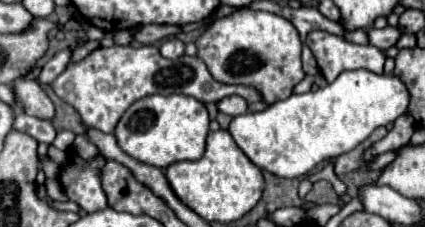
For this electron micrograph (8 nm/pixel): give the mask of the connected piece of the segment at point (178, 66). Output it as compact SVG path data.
M110 46L96 48L84 60L70 64L54 82L54 92L68 104L72 104L82 122L90 128L98 128L112 134L120 116L140 98L150 94L186 94L200 102L218 102L226 96L238 94L248 102L260 102L262 94L252 86L228 86L216 82L206 64L198 56L180 56L180 60L162 58L156 46Z

